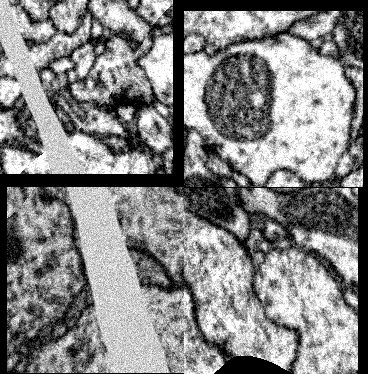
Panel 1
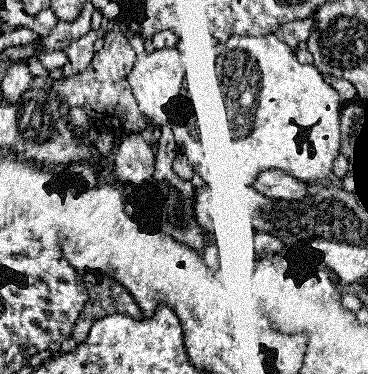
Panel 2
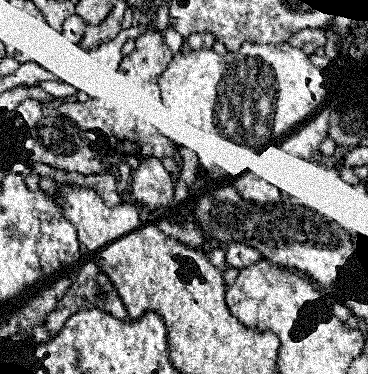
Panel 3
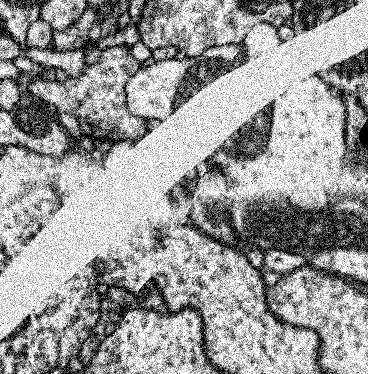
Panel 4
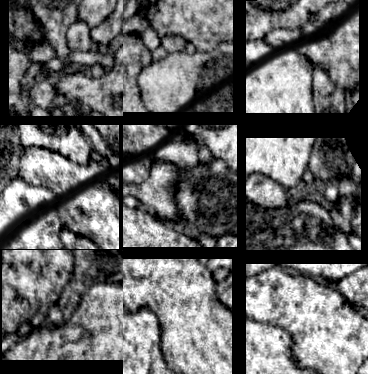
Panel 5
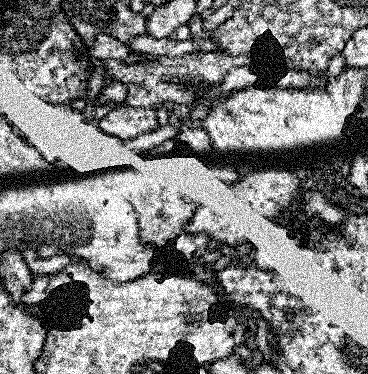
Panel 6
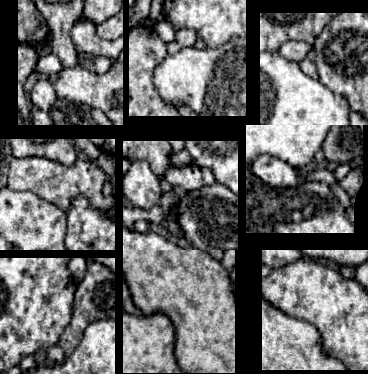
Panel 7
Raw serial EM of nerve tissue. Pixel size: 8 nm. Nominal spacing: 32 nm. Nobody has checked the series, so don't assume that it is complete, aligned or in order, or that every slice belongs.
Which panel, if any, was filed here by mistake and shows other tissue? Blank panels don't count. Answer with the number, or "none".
6

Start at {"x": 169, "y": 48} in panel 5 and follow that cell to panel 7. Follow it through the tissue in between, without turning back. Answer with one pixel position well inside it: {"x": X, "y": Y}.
{"x": 185, "y": 38}

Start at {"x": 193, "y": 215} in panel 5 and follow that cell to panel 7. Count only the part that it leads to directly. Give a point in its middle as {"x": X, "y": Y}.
{"x": 224, "y": 227}

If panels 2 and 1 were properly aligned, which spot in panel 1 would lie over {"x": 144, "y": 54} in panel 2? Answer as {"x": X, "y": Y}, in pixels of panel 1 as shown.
{"x": 162, "y": 37}

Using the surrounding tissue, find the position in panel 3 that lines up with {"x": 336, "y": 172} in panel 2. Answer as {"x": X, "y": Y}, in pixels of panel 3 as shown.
{"x": 324, "y": 154}

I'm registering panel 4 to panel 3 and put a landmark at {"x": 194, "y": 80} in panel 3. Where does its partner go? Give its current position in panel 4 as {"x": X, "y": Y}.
{"x": 157, "y": 83}

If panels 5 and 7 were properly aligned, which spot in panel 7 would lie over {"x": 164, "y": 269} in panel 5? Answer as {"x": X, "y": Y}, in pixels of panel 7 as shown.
{"x": 178, "y": 266}

